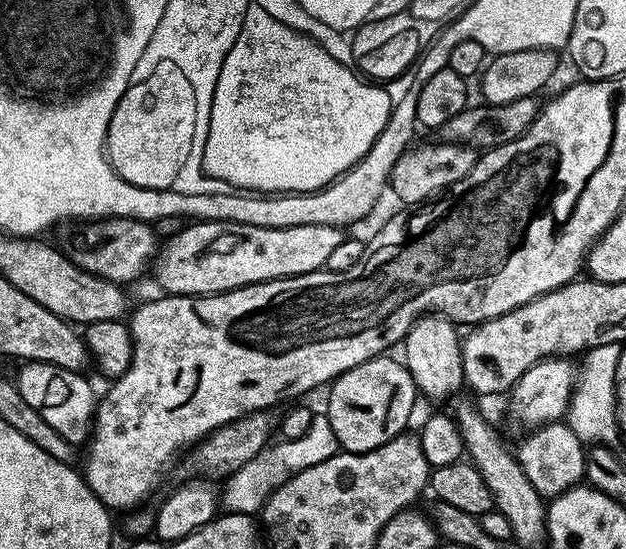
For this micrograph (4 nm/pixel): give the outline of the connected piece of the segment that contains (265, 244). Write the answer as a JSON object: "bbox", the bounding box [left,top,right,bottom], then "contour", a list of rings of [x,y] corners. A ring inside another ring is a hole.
{"bbox":[151,220,347,295],"contour":[[[197,220],[160,247],[151,266],[166,295],[222,294],[252,282],[290,278],[315,272],[339,248],[347,234],[342,227],[299,224],[291,228],[259,228],[242,222]]]}

